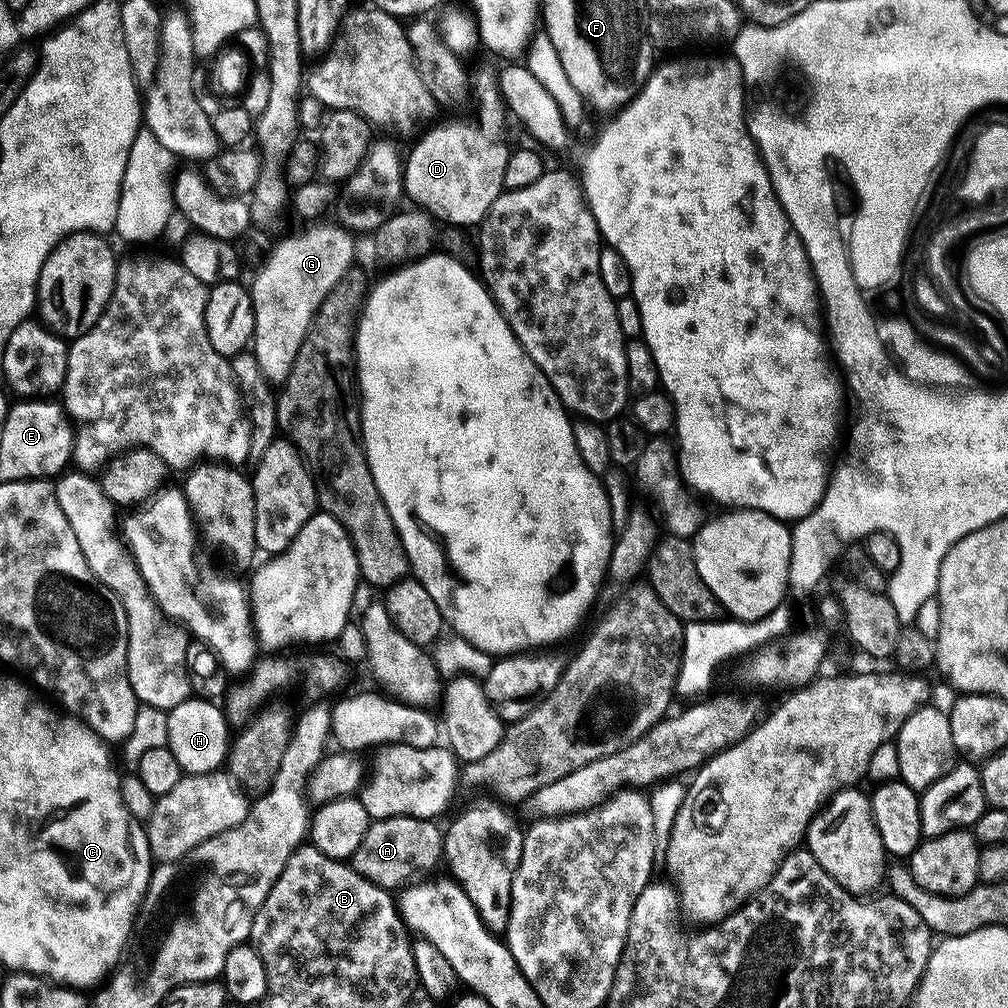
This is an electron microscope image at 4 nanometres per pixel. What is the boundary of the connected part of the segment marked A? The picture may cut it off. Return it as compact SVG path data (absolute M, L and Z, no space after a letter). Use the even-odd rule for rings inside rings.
M413 816L372 820L366 830L366 838L362 838L358 850L350 857L352 869L379 888L399 889L405 882L413 879L411 876L415 868L432 868L436 863L441 863L442 832L434 825L432 820L419 820Z

